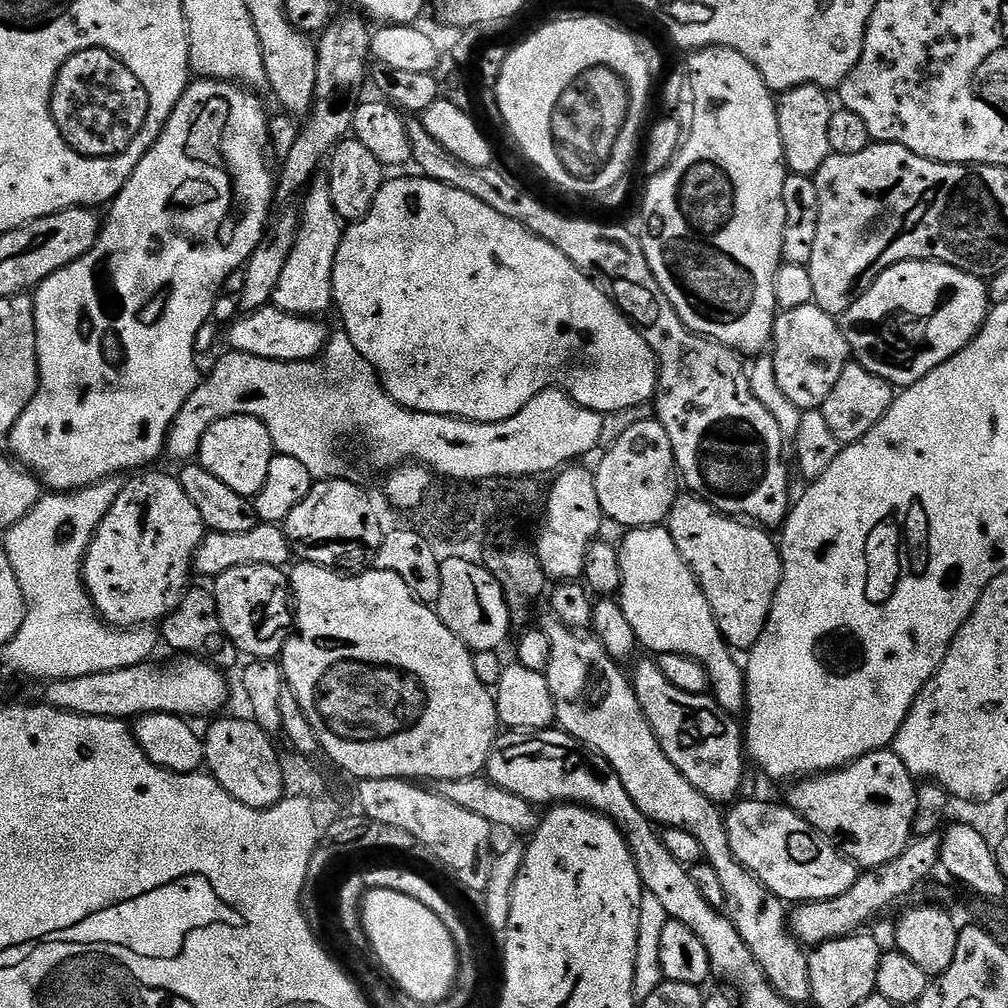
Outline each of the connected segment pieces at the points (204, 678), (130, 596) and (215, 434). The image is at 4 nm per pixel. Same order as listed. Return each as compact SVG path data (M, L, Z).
M176 658L173 664L156 663L145 662L135 664L133 668L86 674L69 680L47 681L43 685L43 703L63 712L76 712L79 716L97 716L125 722L155 712L185 718L212 718L223 713L220 711L228 700L228 684L223 674L212 665L215 663L204 658Z
M151 472L137 475L133 484L132 481L125 483L106 518L99 521L100 529L84 556L84 587L104 623L114 628L135 630L155 625L179 606L190 587L188 579L194 576L194 557L206 535L202 514L198 514L198 506L186 498L179 479L175 475Z
M232 416L215 421L206 430L200 443L198 463L210 470L214 478L226 482L230 490L255 498L266 486L266 473L274 455L272 438L267 426L253 416Z

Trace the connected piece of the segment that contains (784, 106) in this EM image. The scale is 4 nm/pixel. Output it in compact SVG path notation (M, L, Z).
M807 84L791 88L788 92L779 93L776 102L776 113L778 114L778 130L782 134L782 150L784 151L784 162L787 171L794 176L815 177L816 171L826 162L826 158L833 155L830 150L830 118L834 111L834 104L828 101L829 93L823 88Z

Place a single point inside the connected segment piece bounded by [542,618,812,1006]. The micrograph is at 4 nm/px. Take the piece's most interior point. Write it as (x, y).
(595, 703)

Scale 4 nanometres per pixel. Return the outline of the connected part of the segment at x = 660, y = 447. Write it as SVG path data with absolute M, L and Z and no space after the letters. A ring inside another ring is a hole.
M649 418L632 424L612 444L612 449L600 460L600 465L595 465L596 489L598 502L602 506L605 517L616 524L621 524L621 529L654 528L667 521L670 510L674 506L678 495L678 469L674 450L670 446L670 434L660 425L659 420Z

